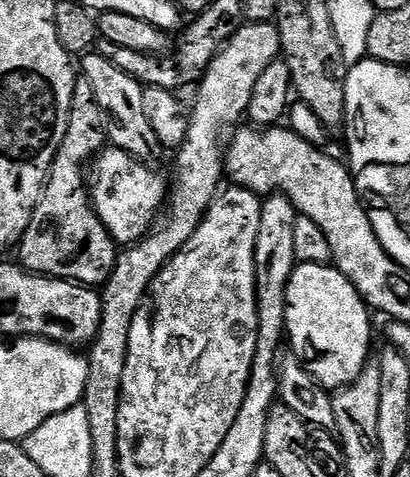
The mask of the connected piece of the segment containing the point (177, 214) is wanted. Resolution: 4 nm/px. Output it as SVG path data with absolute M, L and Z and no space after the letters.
M249 21L238 27L211 61L205 74L200 76L201 88L197 91L193 117L191 113L185 139L176 152L179 175L174 191L172 188L167 210L143 238L126 246L118 254L117 264L108 272L109 284L103 287L101 329L92 344L93 353L88 356L88 394L91 399L93 395L92 406L95 408L96 418L102 419L102 423L99 423L100 430L101 427L105 431L111 430L112 419L115 419L119 411L121 386L127 369L129 338L133 322L142 310L141 302L144 299L146 302L160 271L181 252L181 247L187 245L187 241L191 241L203 217L209 212L213 200L222 190L221 178L224 180L227 175L227 152L243 120L249 114L255 87L259 85L259 79L263 77L267 65L271 65L282 54L282 28L275 24L273 21Z

